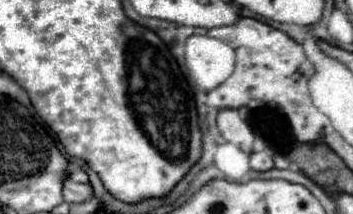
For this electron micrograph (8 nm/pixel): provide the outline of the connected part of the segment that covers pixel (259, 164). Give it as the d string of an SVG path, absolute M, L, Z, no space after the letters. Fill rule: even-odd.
M265 151L253 153L251 155L251 169L255 169L255 171L269 171L269 169L273 169L273 159Z

